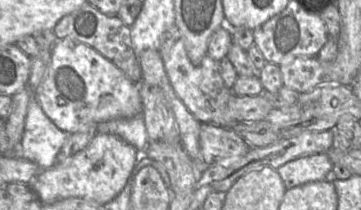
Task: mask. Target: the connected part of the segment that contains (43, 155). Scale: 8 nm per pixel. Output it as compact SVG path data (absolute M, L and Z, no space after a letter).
M36 97L28 105L24 131L18 147L18 155L31 160L41 169L57 163L57 154L70 133L59 129L44 113Z

